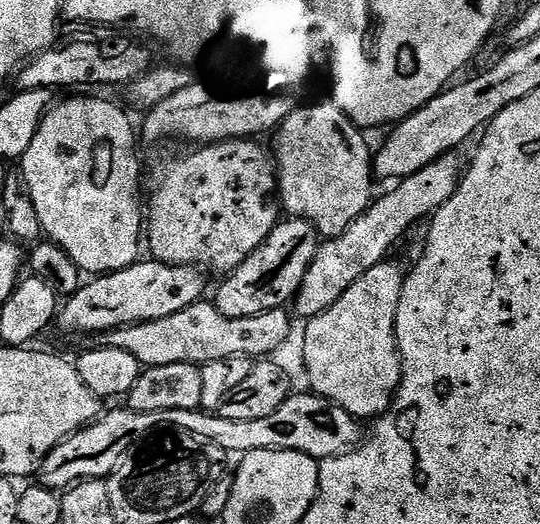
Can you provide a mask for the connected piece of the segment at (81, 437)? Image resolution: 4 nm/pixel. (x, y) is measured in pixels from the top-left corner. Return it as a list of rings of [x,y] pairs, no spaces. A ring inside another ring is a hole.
[[[310,391],[288,396],[273,414],[265,418],[234,420],[222,414],[212,414],[206,410],[169,410],[168,412],[134,412],[131,408],[120,406],[112,412],[104,411],[99,419],[91,421],[86,428],[62,440],[57,447],[43,459],[37,473],[38,483],[45,488],[66,490],[80,480],[101,480],[111,475],[125,457],[142,441],[150,437],[154,428],[168,424],[168,429],[201,434],[209,438],[228,454],[246,454],[253,450],[293,450],[309,454],[314,460],[327,460],[331,456],[341,456],[360,443],[360,421],[351,416],[341,406],[323,396]]]

